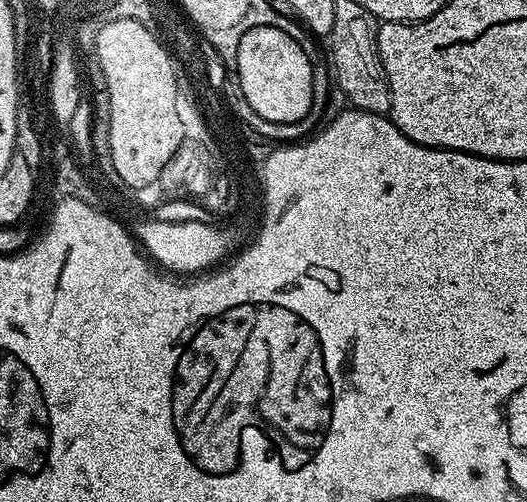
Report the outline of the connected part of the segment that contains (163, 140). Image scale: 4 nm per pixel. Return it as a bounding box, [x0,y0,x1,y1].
[94,18,180,185]

